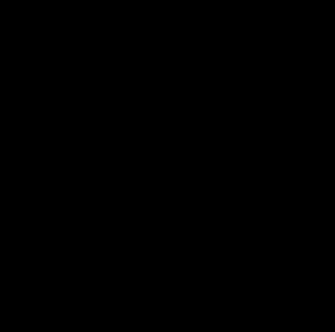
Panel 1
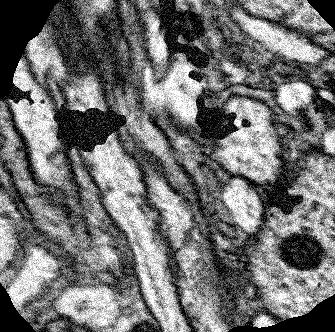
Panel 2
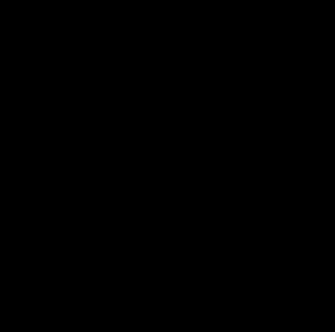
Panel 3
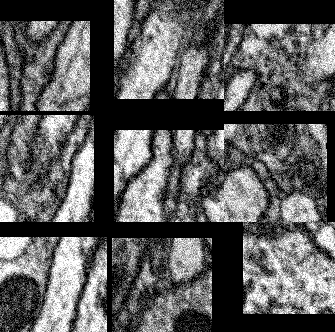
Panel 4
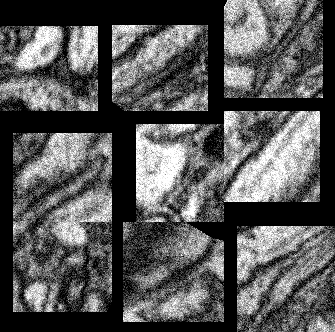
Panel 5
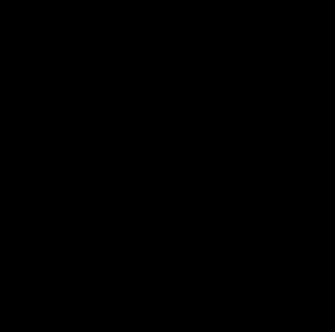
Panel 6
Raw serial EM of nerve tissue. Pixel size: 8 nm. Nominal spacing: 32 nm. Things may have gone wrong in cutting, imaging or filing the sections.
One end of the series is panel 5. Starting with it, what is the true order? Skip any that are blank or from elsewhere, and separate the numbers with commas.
5, 2, 4

